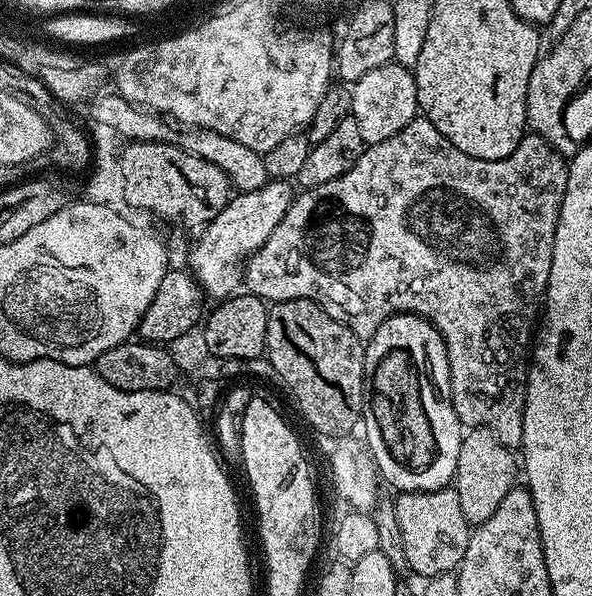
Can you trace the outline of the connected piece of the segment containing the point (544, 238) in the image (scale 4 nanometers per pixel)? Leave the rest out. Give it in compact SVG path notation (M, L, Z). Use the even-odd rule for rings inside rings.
M424 118L413 120L406 128L399 130L391 138L378 144L368 145L363 154L359 154L359 162L347 170L335 182L323 182L318 188L304 189L294 199L287 210L283 222L271 230L271 238L259 246L252 256L245 261L244 283L249 284L248 291L260 296L266 302L279 300L310 300L315 302L331 318L343 322L363 342L369 341L379 330L379 326L388 316L412 314L428 320L438 334L445 339L445 349L449 359L449 389L453 395L455 414L466 429L485 428L492 432L504 448L520 449L523 442L523 410L525 409L525 381L529 375L531 359L531 341L535 336L535 325L543 308L545 291L549 285L551 274L551 258L555 246L555 230L559 222L559 210L563 206L563 194L567 190L569 165L566 157L560 156L543 138L527 134L519 142L519 146L507 158L484 160L471 158L471 154L463 154L431 122Z

